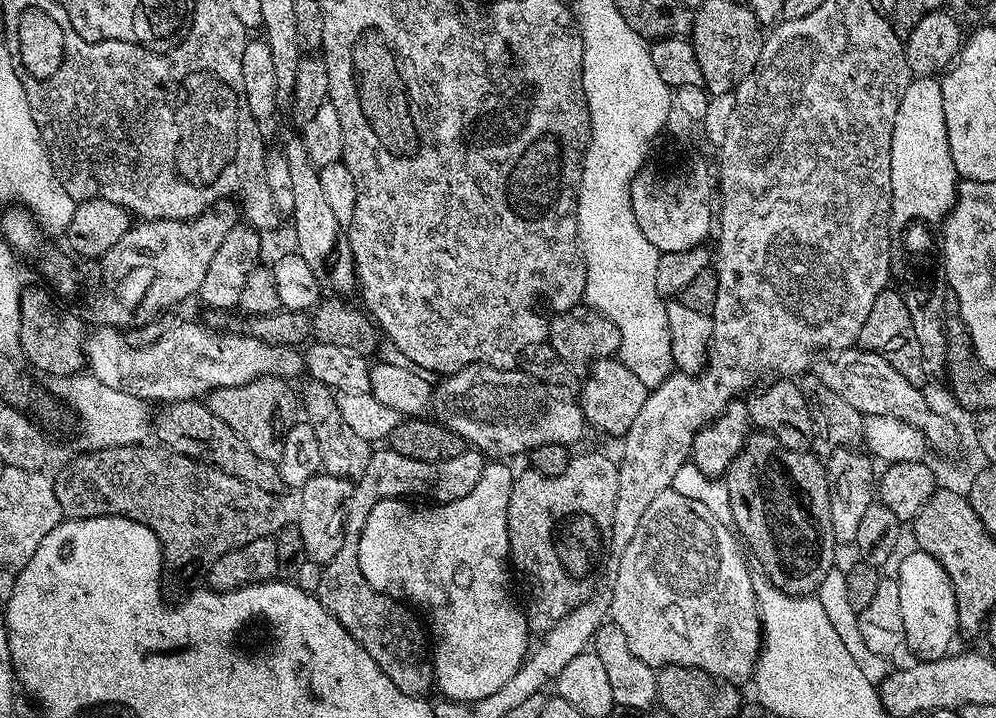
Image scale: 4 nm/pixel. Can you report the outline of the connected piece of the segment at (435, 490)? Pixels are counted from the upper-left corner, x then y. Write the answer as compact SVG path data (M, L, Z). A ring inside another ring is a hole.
M391 450L383 451L373 451L370 466L366 466L359 480L355 481L348 503L342 547L328 564L323 565L321 582L314 595L321 606L349 632L354 642L358 642L358 646L362 646L362 650L366 650L366 654L378 662L386 678L390 678L390 682L394 682L402 694L424 698L434 688L430 640L425 625L407 603L374 590L374 586L362 578L362 570L358 566L358 542L362 538L362 526L366 526L370 510L374 510L374 506L383 500L425 496L428 502L447 502L470 494L486 460L475 450L465 450L458 454L458 458L450 458L446 462L418 462L418 458L406 458Z

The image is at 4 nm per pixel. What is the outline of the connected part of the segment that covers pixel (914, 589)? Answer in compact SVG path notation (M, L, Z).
M919 550L912 553L900 564L900 573L895 577L898 582L898 599L902 602L902 626L907 651L912 651L921 661L940 660L949 655L952 639L958 636L956 623L956 599L946 570L934 557Z

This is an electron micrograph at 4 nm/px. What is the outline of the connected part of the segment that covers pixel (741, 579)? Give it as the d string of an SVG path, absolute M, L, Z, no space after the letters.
M671 490L658 494L658 498L654 498L654 502L650 502L646 514L642 514L642 522L638 522L638 531L634 533L634 538L630 538L630 546L626 546L624 553L615 561L616 581L610 585L612 593L611 623L616 624L621 628L622 633L626 634L630 650L642 662L648 663L655 670L663 668L665 664L697 668L706 674L715 676L717 680L737 686L743 685L743 680L751 681L755 677L756 664L760 661L760 649L762 647L760 611L756 605L756 591L752 585L754 573L748 569L749 561L742 548L742 553L740 553L739 547L741 548L741 545L738 543L733 529L729 525L718 522L718 518L714 518L714 514L710 514L710 510L706 510L706 506L702 506L702 502L694 502L694 498L686 498L683 494Z

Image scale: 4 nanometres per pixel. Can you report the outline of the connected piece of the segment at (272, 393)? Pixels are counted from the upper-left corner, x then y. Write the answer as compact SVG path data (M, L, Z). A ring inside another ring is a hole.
M263 376L242 386L226 386L209 392L206 405L213 414L226 422L259 458L276 462L282 454L282 437L286 431L285 425L276 424L276 419L292 412L292 388L288 384L291 383L287 379L278 376Z

